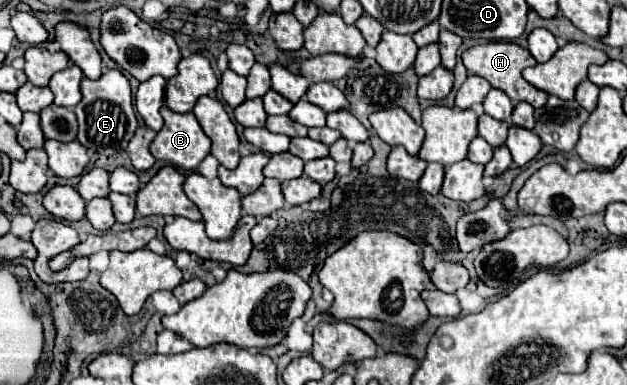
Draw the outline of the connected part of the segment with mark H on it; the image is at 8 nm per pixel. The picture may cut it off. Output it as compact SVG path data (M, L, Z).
M487 42L487 44L479 44L479 46L473 46L469 50L463 52L463 64L467 68L467 72L471 74L477 74L481 78L485 78L493 88L497 90L503 90L513 104L517 102L529 102L533 108L541 108L545 106L547 102L547 94L533 88L529 82L523 80L521 72L523 68L527 66L535 66L535 58L529 54L529 50L513 44L513 42Z

